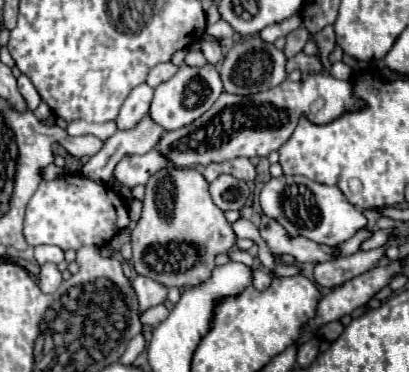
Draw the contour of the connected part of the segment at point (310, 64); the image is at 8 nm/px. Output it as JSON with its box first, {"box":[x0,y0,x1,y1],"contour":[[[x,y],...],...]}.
{"box":[286,53,322,73],"contour":[[[296,53],[292,59],[288,59],[286,73],[294,71],[294,69],[300,69],[302,73],[318,73],[322,69],[322,65],[320,65],[320,61],[316,57],[308,57],[304,53]]]}

